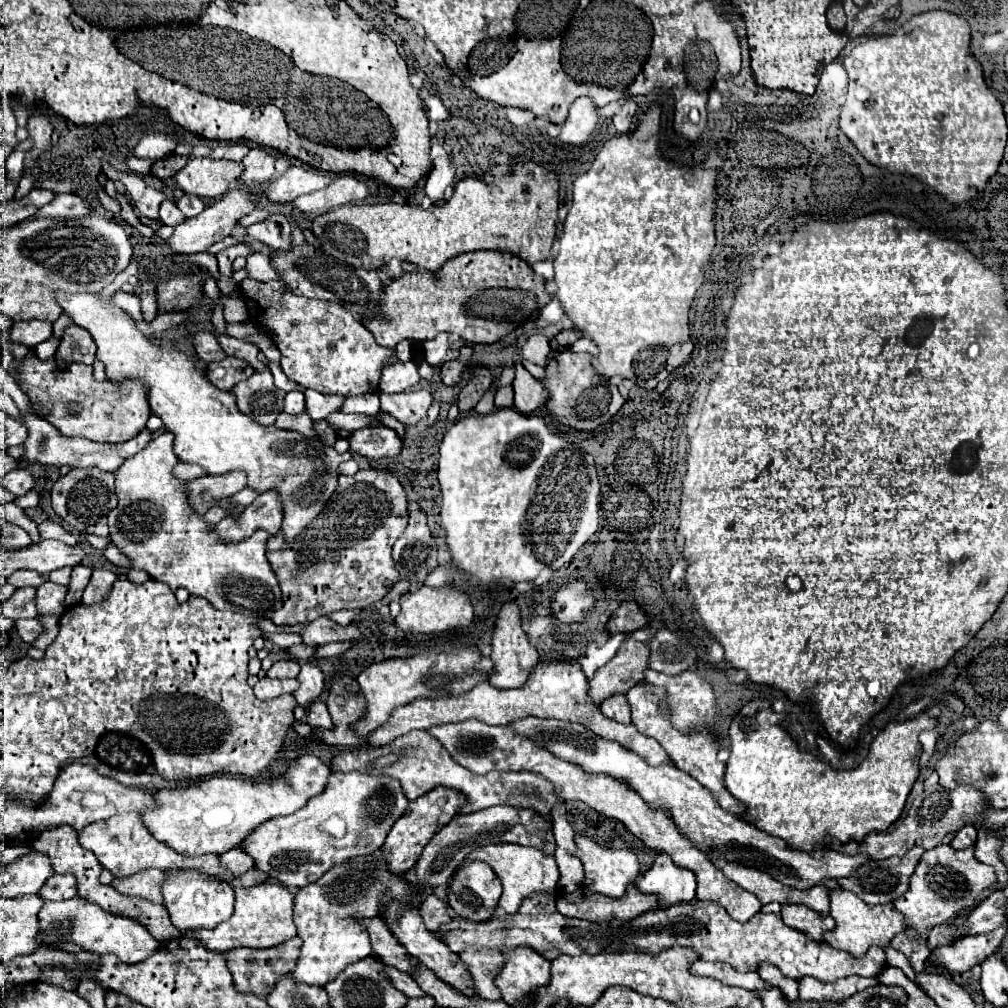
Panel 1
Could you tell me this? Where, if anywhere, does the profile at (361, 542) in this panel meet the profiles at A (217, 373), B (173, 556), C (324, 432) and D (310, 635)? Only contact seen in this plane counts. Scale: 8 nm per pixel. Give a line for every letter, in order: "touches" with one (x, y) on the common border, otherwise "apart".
A: apart
B: touches (275, 577)
C: apart
D: touches (314, 619)

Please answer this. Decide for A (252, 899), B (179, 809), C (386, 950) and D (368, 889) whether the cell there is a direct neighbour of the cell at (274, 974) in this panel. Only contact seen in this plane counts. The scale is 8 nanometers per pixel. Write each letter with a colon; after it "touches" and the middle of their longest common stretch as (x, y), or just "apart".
A: touches (261, 948)
B: apart
C: apart
D: touches (298, 952)

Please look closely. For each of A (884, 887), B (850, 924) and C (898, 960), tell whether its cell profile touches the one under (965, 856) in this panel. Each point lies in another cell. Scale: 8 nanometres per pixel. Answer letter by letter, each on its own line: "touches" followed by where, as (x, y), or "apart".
A: touches (910, 877)
B: touches (904, 922)
C: touches (904, 956)

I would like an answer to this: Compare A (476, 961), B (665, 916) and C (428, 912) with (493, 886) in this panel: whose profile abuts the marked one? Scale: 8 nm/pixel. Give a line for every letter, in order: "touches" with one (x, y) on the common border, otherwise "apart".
A: apart
B: touches (474, 920)
C: touches (449, 908)

